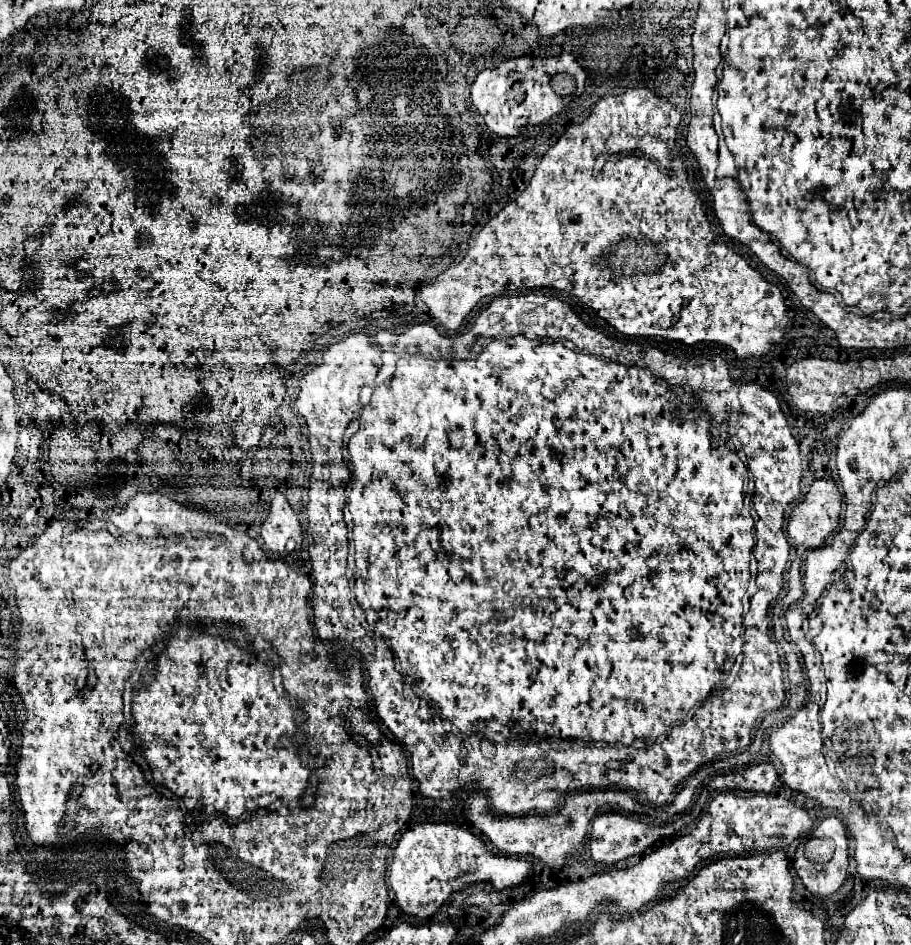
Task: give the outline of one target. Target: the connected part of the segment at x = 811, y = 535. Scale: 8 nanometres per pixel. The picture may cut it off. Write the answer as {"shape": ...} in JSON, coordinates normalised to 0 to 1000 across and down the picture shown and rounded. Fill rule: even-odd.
{"shape":[[[895,508],[884,529],[868,542],[864,565],[870,571],[870,576],[877,582],[899,580],[908,571],[908,567],[917,563],[923,546],[923,533],[925,533],[925,523],[914,508]]]}

